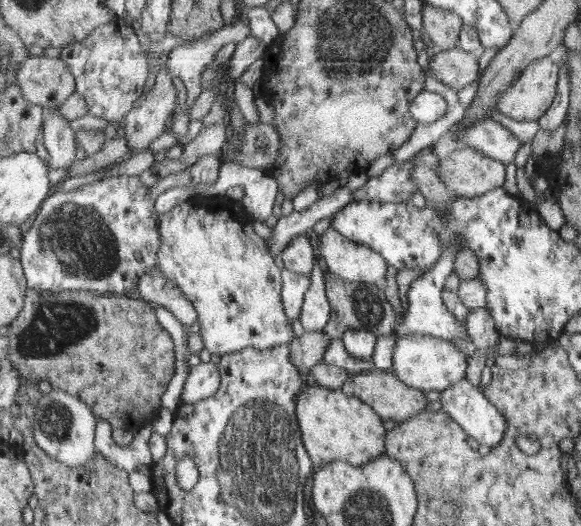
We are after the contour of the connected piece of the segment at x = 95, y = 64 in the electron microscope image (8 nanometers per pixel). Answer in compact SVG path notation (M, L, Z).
M115 17L114 20L94 29L87 39L62 49L60 58L68 64L72 75L77 79L77 91L87 99L90 114L103 118L112 125L120 126L126 114L132 110L134 102L146 92L145 86L150 77L149 60L146 54L132 24Z

